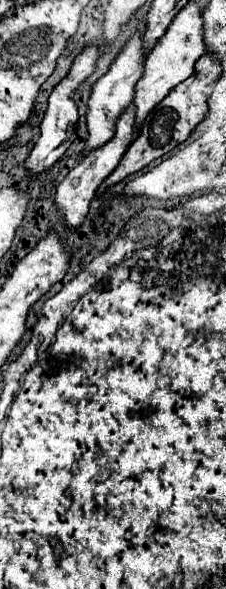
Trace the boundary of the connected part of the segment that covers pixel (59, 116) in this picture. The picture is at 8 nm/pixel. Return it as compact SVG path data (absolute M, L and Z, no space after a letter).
M90 45L86 47L74 61L72 65L72 71L70 75L56 85L56 89L52 91L50 95L50 101L48 101L48 109L44 113L44 119L40 123L40 139L34 143L34 149L30 151L28 159L26 159L26 171L30 177L38 177L40 173L48 171L62 155L64 151L68 149L68 145L76 139L76 121L78 121L78 109L76 109L76 103L74 103L74 91L80 87L82 81L88 79L88 75L96 69L96 61L100 57L100 49L96 45Z

